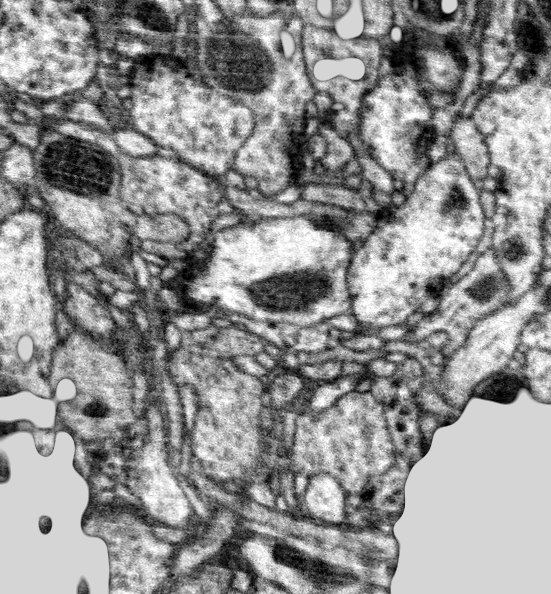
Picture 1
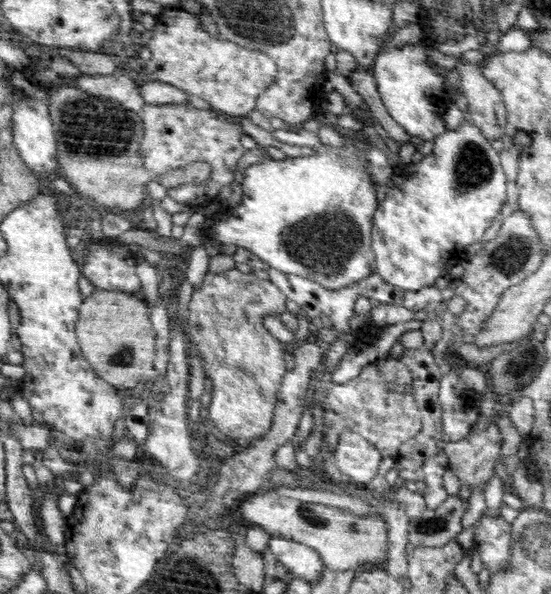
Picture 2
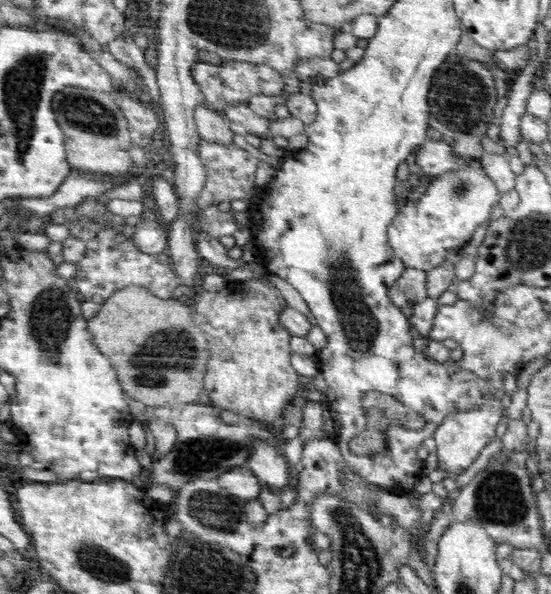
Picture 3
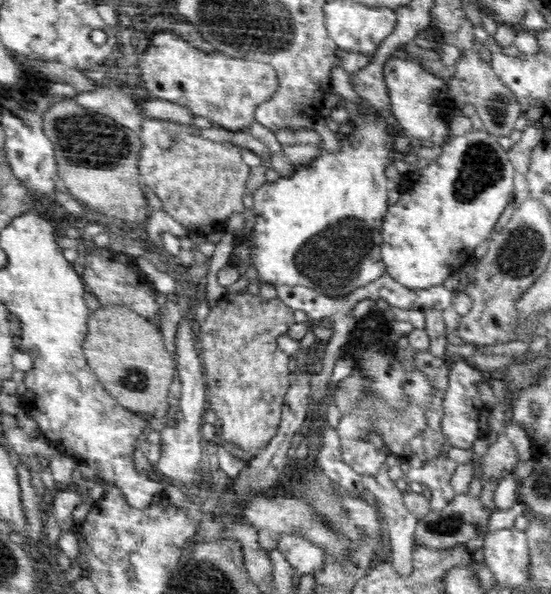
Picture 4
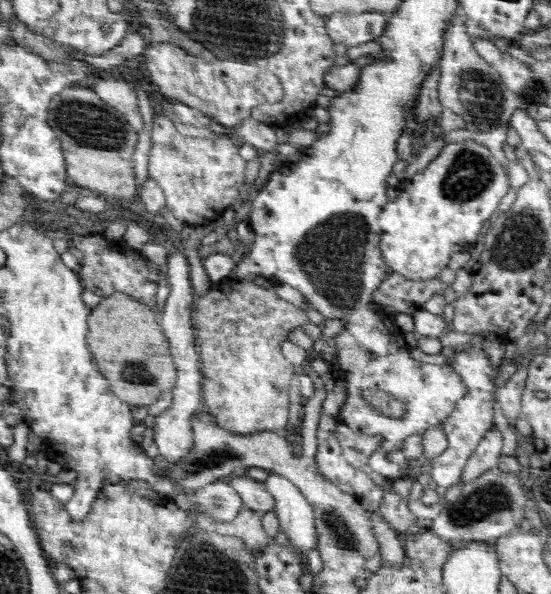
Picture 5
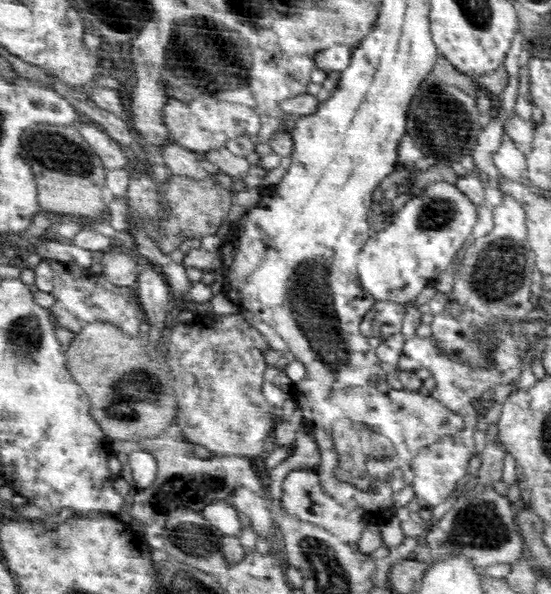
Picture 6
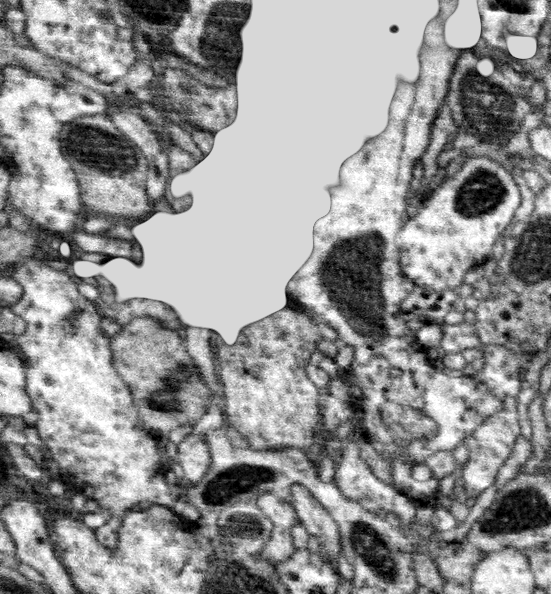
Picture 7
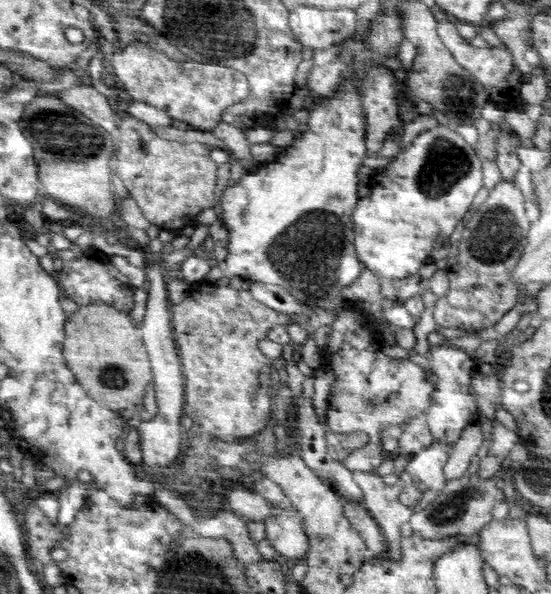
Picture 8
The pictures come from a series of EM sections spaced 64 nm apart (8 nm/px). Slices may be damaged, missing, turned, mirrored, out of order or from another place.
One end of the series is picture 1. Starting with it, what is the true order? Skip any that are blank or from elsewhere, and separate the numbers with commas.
1, 2, 4, 8, 5, 7, 6, 3

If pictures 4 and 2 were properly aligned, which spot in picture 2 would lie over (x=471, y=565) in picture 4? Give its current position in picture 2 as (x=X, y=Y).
(x=462, y=559)

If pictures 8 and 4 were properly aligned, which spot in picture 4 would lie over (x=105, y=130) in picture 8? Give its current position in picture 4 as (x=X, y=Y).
(x=130, y=130)

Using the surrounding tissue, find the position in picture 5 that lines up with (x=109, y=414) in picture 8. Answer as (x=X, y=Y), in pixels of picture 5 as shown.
(x=127, y=409)

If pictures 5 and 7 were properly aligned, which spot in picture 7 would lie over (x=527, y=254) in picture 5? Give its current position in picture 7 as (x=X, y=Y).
(x=545, y=264)

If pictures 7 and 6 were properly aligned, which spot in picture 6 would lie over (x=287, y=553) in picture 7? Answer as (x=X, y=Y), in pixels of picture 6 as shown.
(x=236, y=566)

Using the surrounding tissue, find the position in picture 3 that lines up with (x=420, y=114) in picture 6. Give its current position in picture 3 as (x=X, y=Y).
(x=443, y=86)

